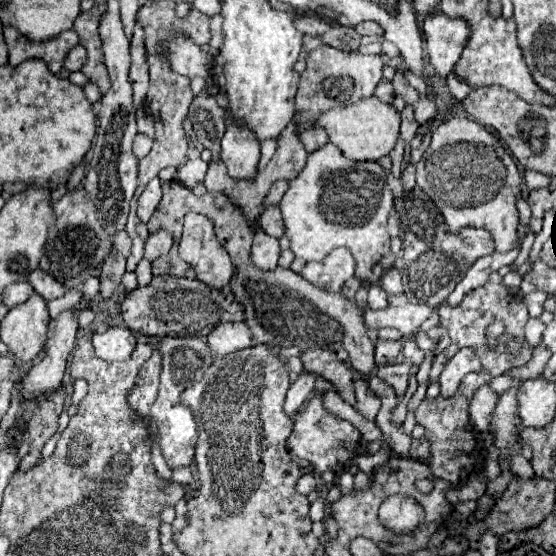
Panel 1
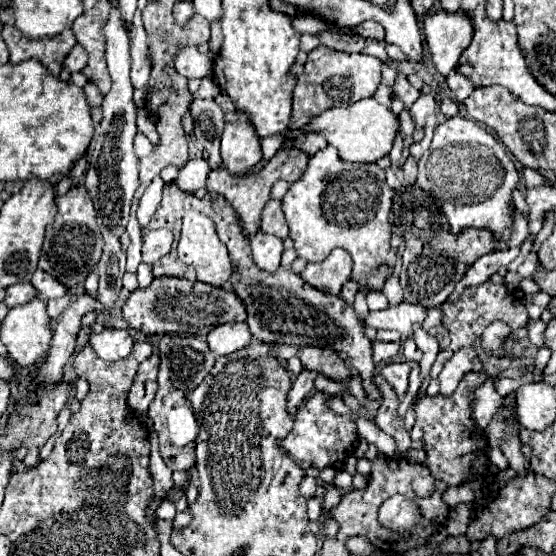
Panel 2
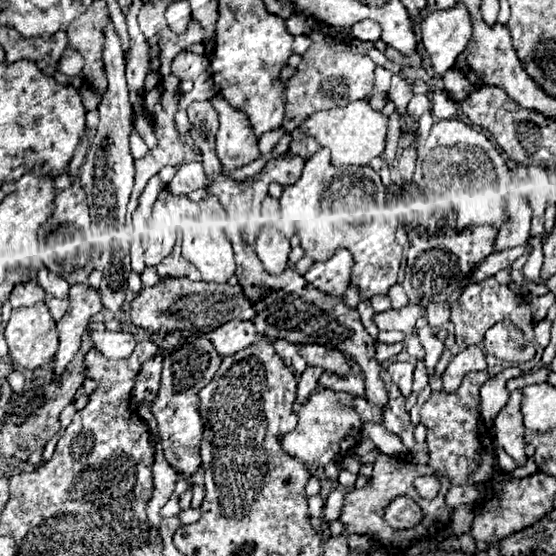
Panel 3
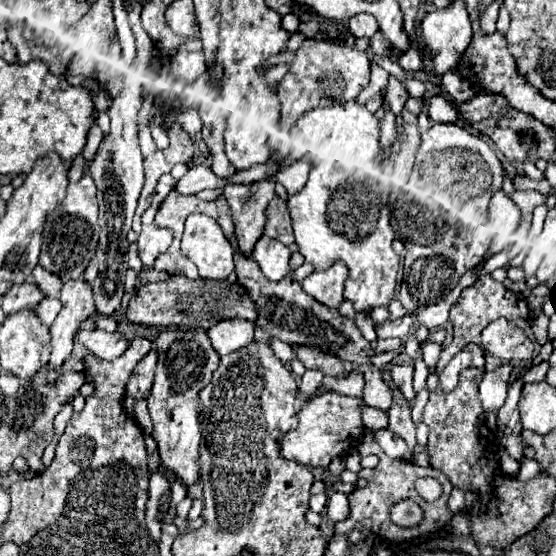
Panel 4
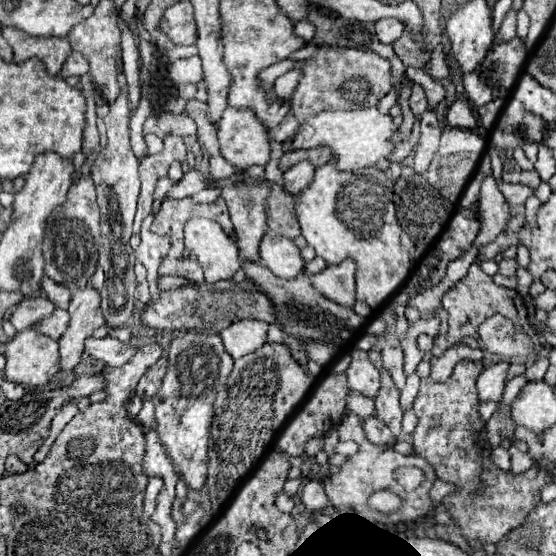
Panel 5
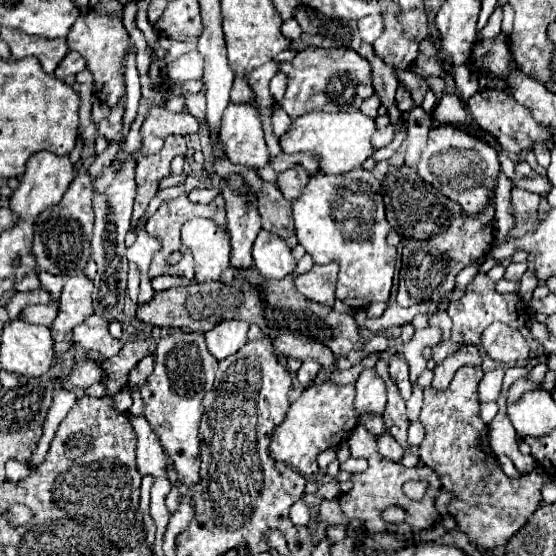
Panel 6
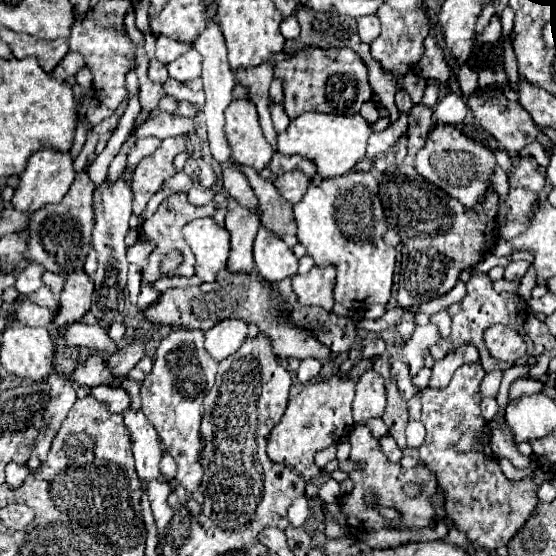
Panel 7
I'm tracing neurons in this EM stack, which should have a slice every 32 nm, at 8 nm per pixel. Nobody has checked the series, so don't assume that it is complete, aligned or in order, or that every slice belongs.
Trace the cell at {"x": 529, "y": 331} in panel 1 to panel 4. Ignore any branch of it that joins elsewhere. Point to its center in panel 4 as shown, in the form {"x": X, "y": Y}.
{"x": 541, "y": 326}

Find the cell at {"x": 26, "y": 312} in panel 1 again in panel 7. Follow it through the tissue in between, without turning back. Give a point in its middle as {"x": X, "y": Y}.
{"x": 27, "y": 352}

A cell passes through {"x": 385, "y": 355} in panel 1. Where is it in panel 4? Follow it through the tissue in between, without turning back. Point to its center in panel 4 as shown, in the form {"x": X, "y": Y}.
{"x": 381, "y": 360}

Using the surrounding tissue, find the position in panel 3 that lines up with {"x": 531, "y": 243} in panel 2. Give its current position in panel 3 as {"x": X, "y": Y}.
{"x": 536, "y": 242}

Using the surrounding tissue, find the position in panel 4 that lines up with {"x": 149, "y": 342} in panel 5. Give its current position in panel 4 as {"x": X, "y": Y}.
{"x": 137, "y": 336}

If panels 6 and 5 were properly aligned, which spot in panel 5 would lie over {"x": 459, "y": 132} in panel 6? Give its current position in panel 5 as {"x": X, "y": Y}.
{"x": 469, "y": 139}

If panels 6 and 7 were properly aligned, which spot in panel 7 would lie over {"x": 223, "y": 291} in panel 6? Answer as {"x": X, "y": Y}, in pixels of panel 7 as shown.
{"x": 223, "y": 291}

